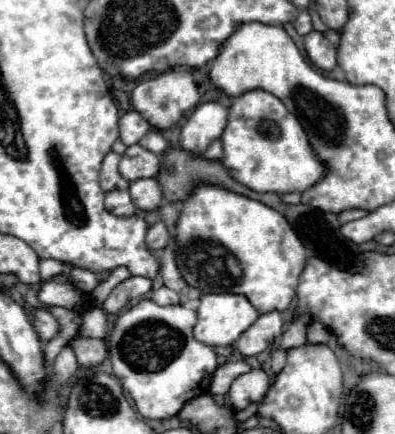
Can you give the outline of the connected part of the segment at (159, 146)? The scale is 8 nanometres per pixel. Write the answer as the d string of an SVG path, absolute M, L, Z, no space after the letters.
M151 130L147 136L143 136L139 146L147 148L147 150L151 150L155 154L163 154L167 150L167 142L165 142L165 138L157 130Z

